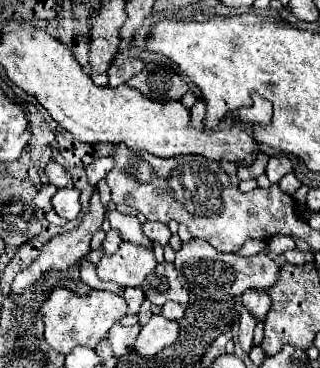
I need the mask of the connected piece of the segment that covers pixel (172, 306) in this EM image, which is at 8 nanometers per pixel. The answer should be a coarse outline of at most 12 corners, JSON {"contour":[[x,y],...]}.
{"contour":[[165,303],[161,315],[171,321],[183,319],[183,307],[179,303]]}

